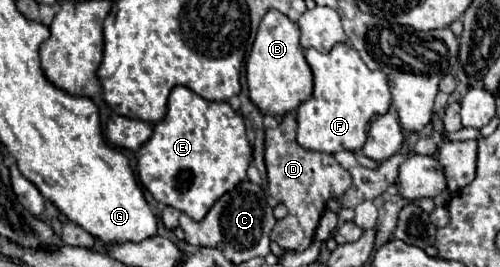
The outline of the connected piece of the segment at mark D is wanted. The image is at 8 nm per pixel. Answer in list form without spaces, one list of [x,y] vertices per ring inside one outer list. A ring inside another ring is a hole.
[[[285,115],[281,125],[265,133],[267,193],[279,203],[285,203],[289,211],[285,219],[277,221],[271,233],[271,241],[275,241],[283,251],[305,251],[311,245],[321,215],[327,209],[327,201],[339,199],[353,183],[351,173],[343,169],[333,155],[303,149],[295,139],[295,131],[297,131],[295,117]]]

